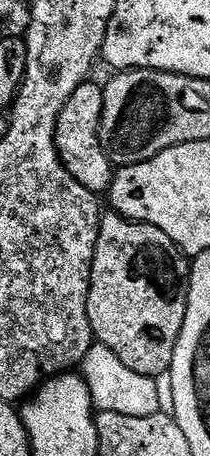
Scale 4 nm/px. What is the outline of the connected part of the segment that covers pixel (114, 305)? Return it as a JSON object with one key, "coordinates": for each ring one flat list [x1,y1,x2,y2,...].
{"coordinates":[[108,210,100,217,98,246,94,250,92,277,88,287,88,317,95,343,109,347,138,374,157,378,167,373,174,362,174,350,182,334,188,309,189,257,185,256,169,236,149,224,127,220]]}

